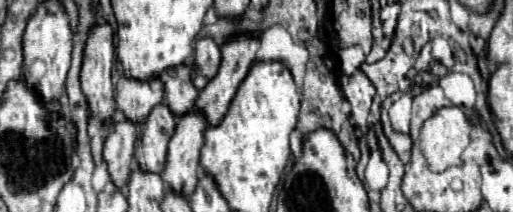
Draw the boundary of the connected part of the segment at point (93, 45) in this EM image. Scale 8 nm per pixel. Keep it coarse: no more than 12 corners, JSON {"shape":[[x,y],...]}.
{"shape":[[94,27],[80,81],[100,125],[116,111],[112,27]]}

